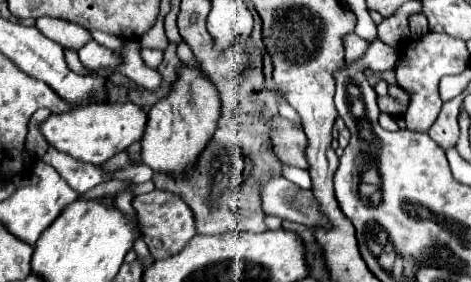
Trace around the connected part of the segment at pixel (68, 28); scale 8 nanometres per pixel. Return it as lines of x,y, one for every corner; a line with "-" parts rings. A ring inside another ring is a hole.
41,17
41,19
37,19
37,29
51,41
59,43
63,49
77,51
85,43
93,41
89,29
85,29
77,23
71,23
71,21
63,21
63,19

